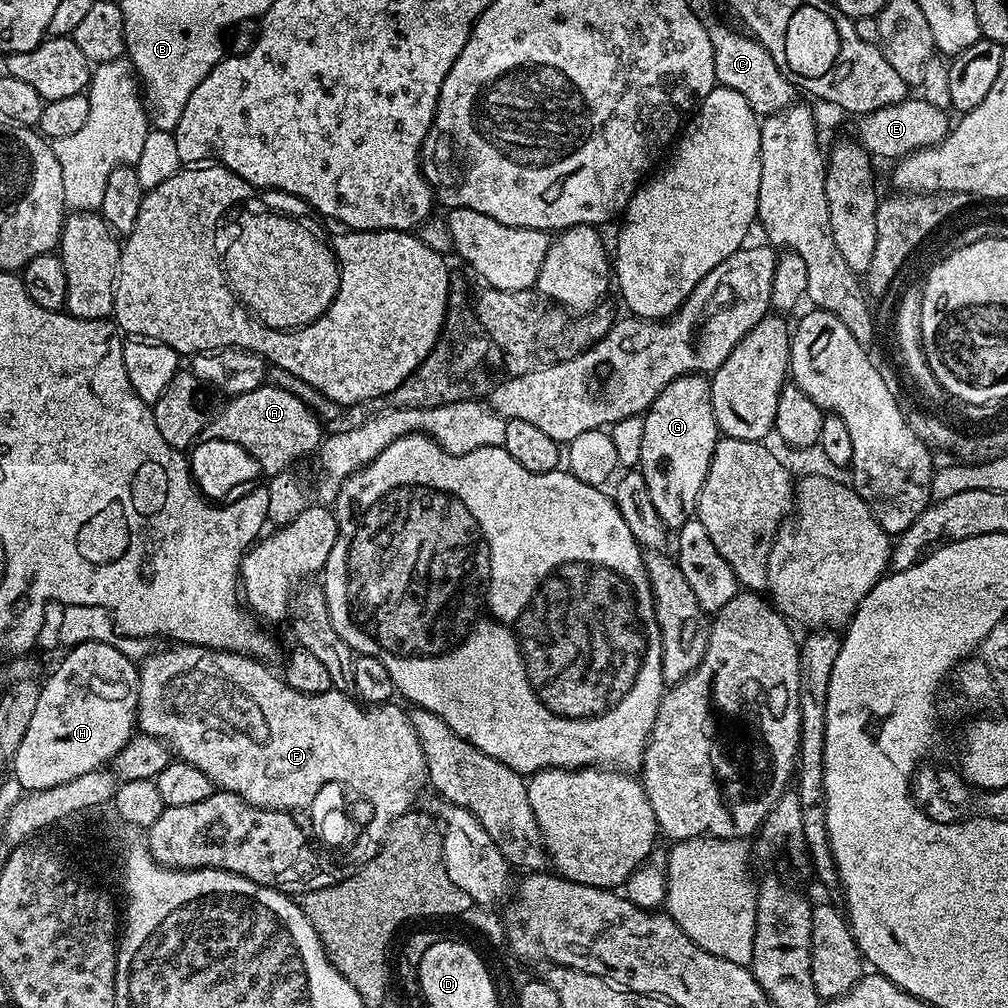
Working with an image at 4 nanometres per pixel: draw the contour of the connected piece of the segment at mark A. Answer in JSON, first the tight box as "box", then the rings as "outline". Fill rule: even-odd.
{"box":[207,382,321,478],"outline":[[[265,382],[258,390],[233,396],[227,403],[228,405],[213,420],[211,417],[207,421],[207,438],[237,443],[257,461],[259,471],[265,477],[271,478],[280,473],[287,473],[299,456],[308,456],[311,452],[313,455],[321,445],[320,420],[306,406],[306,402],[294,398],[290,390],[278,390]]]}

